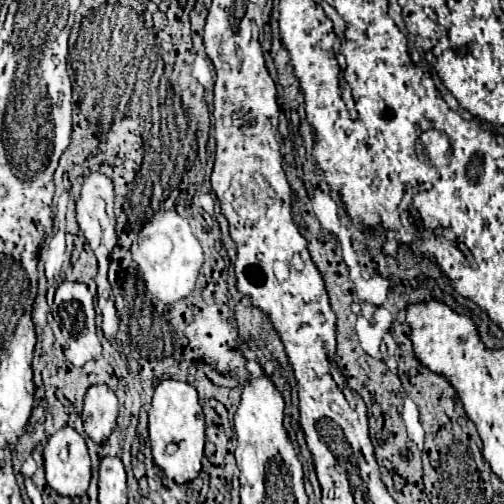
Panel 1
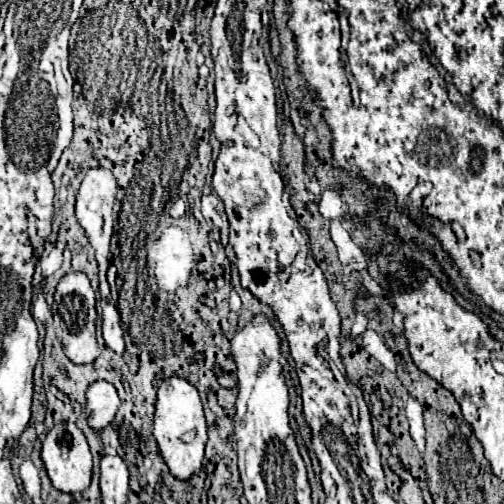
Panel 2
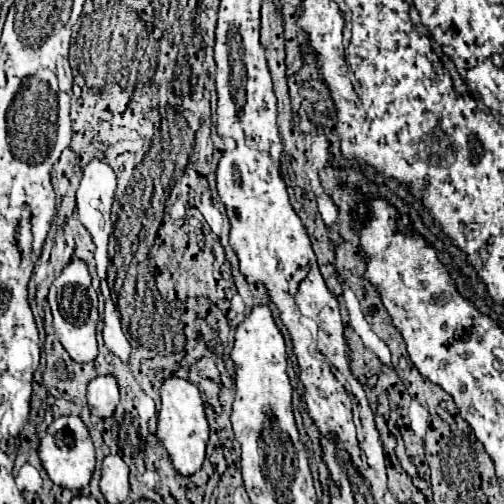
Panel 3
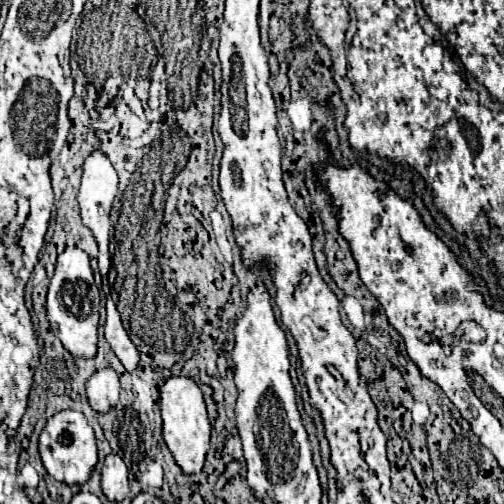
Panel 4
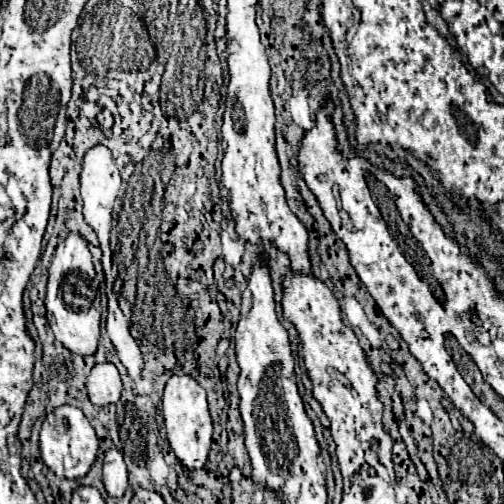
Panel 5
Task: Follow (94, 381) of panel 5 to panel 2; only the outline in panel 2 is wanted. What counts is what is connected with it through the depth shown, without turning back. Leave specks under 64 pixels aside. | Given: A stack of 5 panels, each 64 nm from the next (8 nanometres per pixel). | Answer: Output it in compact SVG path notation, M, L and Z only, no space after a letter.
M98 380L88 386L86 414L88 414L88 424L94 430L106 428L114 420L118 406L120 406L120 398L114 384L106 380Z

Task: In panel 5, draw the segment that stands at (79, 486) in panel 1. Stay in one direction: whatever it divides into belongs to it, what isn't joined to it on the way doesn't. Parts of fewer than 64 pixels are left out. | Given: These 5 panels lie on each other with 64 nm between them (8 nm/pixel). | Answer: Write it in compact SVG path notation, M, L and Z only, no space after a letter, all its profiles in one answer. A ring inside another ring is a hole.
M60 406L54 408L46 420L42 422L42 430L40 430L40 452L42 452L42 460L44 464L56 474L56 476L64 476L64 478L82 478L88 474L92 462L96 460L96 452L98 452L98 438L94 434L92 424L88 422L88 418L84 416L84 412L76 406ZM68 458L76 460L76 466L66 466L64 462Z

